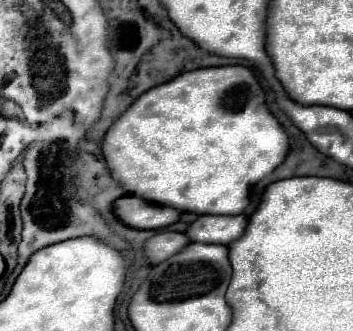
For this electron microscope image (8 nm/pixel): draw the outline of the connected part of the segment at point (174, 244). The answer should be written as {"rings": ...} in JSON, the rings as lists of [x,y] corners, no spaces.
{"rings":[[[164,231],[164,233],[158,233],[158,235],[154,235],[152,239],[146,241],[146,257],[152,263],[166,261],[166,257],[180,253],[186,245],[190,245],[190,239],[186,237],[186,233]]]}

